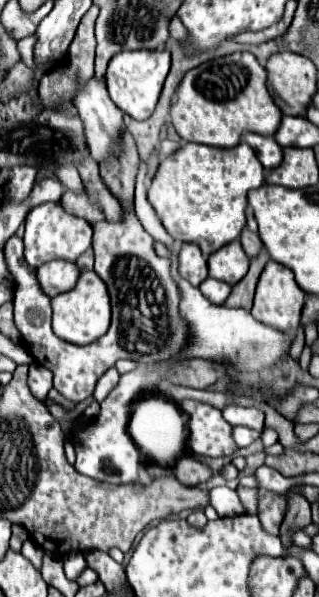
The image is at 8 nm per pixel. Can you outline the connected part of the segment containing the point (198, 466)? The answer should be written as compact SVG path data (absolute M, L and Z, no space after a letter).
M185 455L185 457L181 457L179 463L175 465L173 473L175 473L175 477L177 477L181 483L195 487L195 485L199 485L199 483L203 483L203 481L209 481L211 475L213 475L213 469L211 469L207 463L197 461L197 459L191 457L191 455Z

